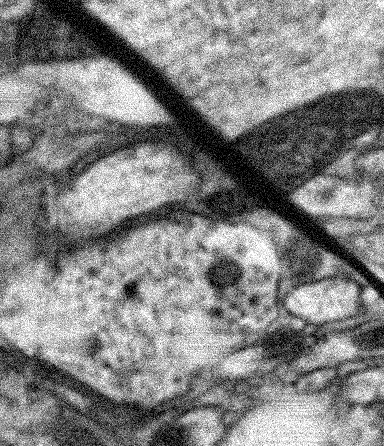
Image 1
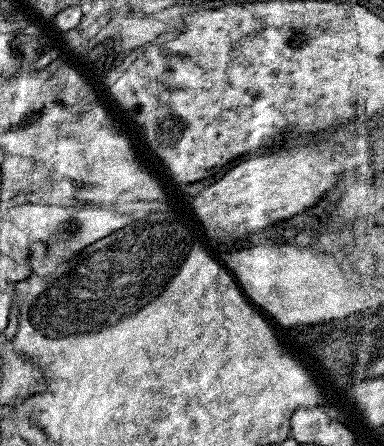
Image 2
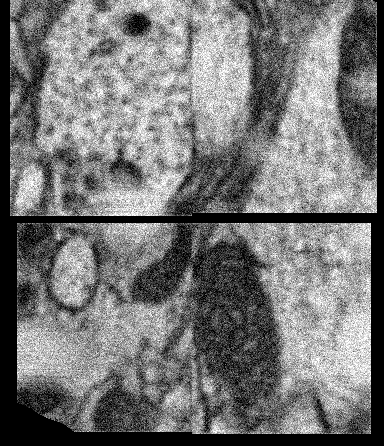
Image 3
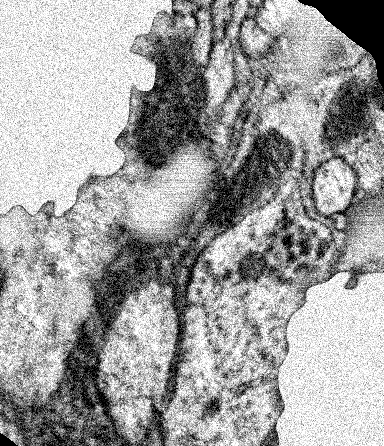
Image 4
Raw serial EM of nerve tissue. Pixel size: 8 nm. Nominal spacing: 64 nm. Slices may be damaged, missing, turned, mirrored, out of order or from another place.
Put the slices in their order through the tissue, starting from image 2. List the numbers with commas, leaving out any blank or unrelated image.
2, 1, 3, 4

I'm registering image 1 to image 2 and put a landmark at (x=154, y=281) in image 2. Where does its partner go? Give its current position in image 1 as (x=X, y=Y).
(x=251, y=144)

